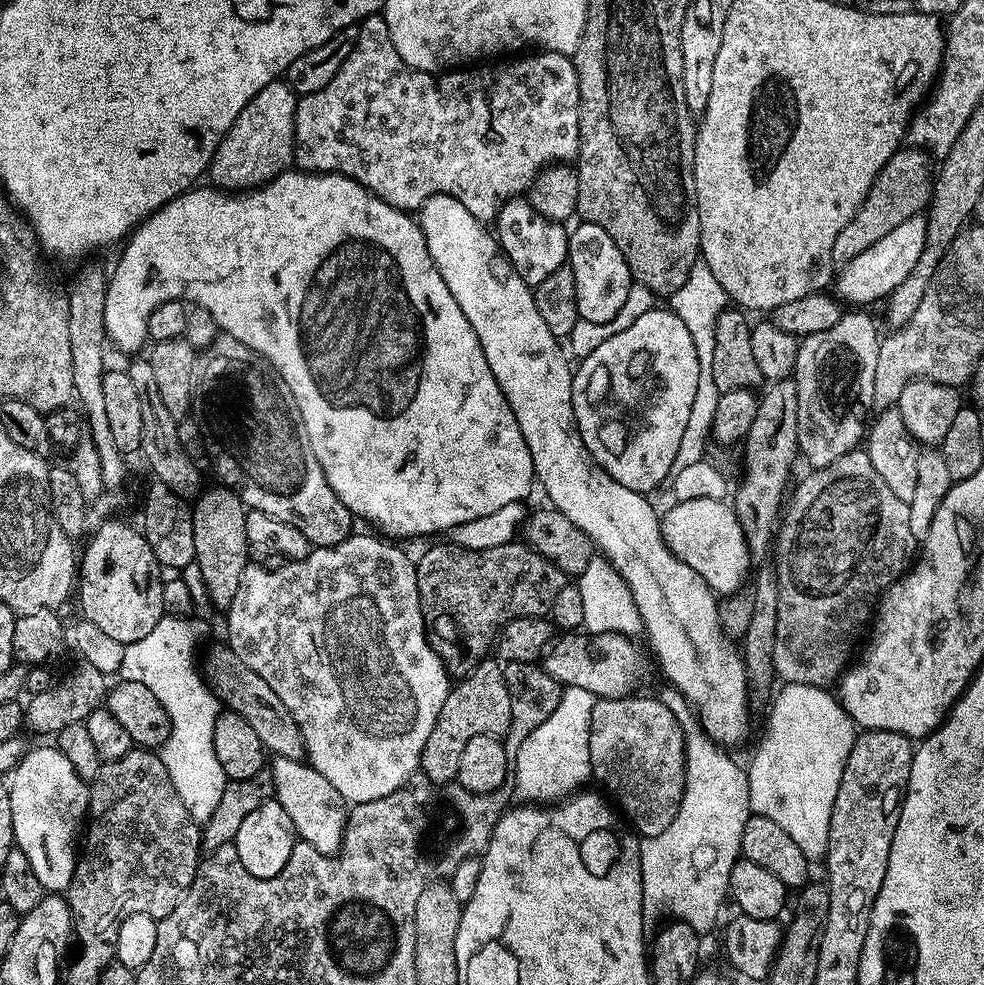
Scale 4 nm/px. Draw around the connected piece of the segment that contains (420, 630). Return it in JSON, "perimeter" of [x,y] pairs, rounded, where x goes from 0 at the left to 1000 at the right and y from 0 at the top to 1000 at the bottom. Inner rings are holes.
{"perimeter":[[[359,542],[353,544],[343,554],[338,556],[322,556],[318,555],[317,561],[309,569],[298,569],[287,579],[270,579],[263,572],[253,572],[251,577],[246,580],[246,587],[243,592],[242,601],[238,606],[238,611],[230,620],[232,626],[232,647],[230,653],[232,657],[238,660],[238,664],[242,664],[242,668],[246,668],[246,672],[250,672],[250,676],[254,676],[254,680],[258,680],[258,684],[262,684],[273,694],[278,705],[283,705],[283,709],[287,709],[291,721],[295,721],[295,725],[299,725],[299,733],[303,733],[303,737],[307,741],[307,749],[309,750],[309,762],[311,764],[312,775],[316,776],[319,782],[323,782],[323,786],[327,786],[331,790],[331,794],[335,794],[335,798],[339,798],[339,802],[343,802],[343,806],[348,806],[348,810],[355,817],[361,818],[368,814],[380,814],[380,810],[392,810],[392,806],[400,806],[400,802],[404,802],[419,789],[419,787],[427,779],[427,766],[433,757],[433,749],[437,749],[437,741],[441,741],[441,733],[445,733],[445,725],[449,721],[449,713],[453,713],[455,701],[457,697],[457,683],[451,677],[447,666],[440,660],[435,651],[435,645],[431,643],[431,628],[429,627],[429,615],[425,607],[425,587],[423,586],[423,575],[420,565],[415,565],[407,556],[401,556],[393,547],[382,544],[365,544]]]}

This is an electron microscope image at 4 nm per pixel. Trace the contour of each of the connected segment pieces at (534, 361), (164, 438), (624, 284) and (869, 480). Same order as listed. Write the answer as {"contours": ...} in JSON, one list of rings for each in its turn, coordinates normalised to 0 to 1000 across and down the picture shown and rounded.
{"contours":[[[[453,197],[437,200],[425,213],[425,226],[433,242],[437,262],[441,262],[445,278],[449,278],[449,286],[457,290],[457,298],[461,298],[461,307],[470,311],[474,327],[482,331],[482,339],[486,339],[494,359],[494,368],[498,368],[498,376],[518,416],[522,416],[526,437],[530,437],[530,445],[535,445],[535,453],[539,457],[544,486],[557,503],[556,511],[575,522],[587,538],[595,540],[603,553],[614,559],[611,560],[613,568],[622,570],[624,579],[628,579],[648,615],[653,645],[659,645],[659,654],[667,665],[672,684],[679,689],[676,691],[682,697],[699,710],[714,744],[729,757],[754,754],[760,747],[760,689],[753,659],[744,655],[747,653],[736,645],[731,634],[729,602],[720,596],[713,583],[701,579],[697,571],[690,569],[679,557],[679,549],[671,538],[672,525],[669,520],[667,524],[663,517],[659,509],[662,507],[655,501],[640,497],[632,493],[632,489],[620,485],[620,481],[616,481],[616,477],[602,466],[585,435],[581,411],[582,371],[577,371],[578,362],[575,357],[573,362],[570,346],[561,338],[559,331],[555,331],[551,319],[547,319],[542,293],[516,267],[503,239],[497,232],[495,236],[490,224],[482,221],[482,217],[478,217],[465,201]]],[[[138,363],[134,371],[128,374],[130,382],[136,388],[140,408],[144,412],[144,449],[142,455],[146,463],[150,466],[150,471],[154,474],[154,479],[160,488],[169,492],[177,502],[188,506],[199,506],[205,498],[203,491],[203,479],[199,476],[200,468],[188,459],[183,451],[183,446],[179,440],[179,430],[176,427],[173,416],[169,416],[169,411],[165,409],[165,404],[161,397],[161,388],[157,388],[157,372],[152,372],[149,363]]],[[[589,225],[586,228],[585,232],[582,230],[577,237],[575,268],[583,278],[587,319],[589,324],[596,327],[620,327],[620,323],[624,323],[624,319],[628,319],[628,315],[632,315],[632,307],[636,307],[636,298],[640,298],[640,290],[644,286],[640,278],[640,270],[636,270],[636,262],[632,258],[632,254],[628,254],[624,242],[620,242],[620,238],[616,238],[616,234],[612,234],[612,229],[604,229],[597,225]]],[[[881,458],[861,459],[843,469],[843,473],[826,475],[820,481],[809,496],[804,496],[805,509],[800,509],[787,544],[789,596],[793,599],[791,640],[787,640],[787,680],[797,694],[841,698],[863,677],[866,657],[874,641],[883,637],[898,600],[922,582],[932,563],[933,549],[929,538],[925,538],[923,509],[912,506],[904,493],[896,489]]]]}

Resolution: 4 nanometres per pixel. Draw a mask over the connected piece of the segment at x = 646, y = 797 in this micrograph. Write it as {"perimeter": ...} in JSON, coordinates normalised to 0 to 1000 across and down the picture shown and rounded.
{"perimeter":[[[649,705],[630,710],[607,710],[600,725],[600,778],[605,795],[610,795],[615,805],[622,804],[621,811],[628,820],[630,815],[629,823],[651,850],[673,847],[673,843],[685,835],[695,805],[695,741],[671,710],[663,708],[662,711]]]}

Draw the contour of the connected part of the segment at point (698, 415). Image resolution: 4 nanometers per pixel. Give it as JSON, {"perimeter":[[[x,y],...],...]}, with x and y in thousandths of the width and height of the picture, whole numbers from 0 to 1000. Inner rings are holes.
{"perimeter":[[[709,266],[704,270],[697,286],[693,286],[693,290],[681,302],[681,316],[689,323],[693,323],[697,335],[701,335],[701,344],[705,346],[705,355],[709,359],[709,372],[711,373],[709,397],[705,400],[705,412],[701,415],[701,425],[697,427],[693,450],[689,452],[689,462],[685,465],[684,480],[716,466],[717,459],[715,457],[718,451],[722,451],[726,416],[730,416],[730,404],[733,399],[726,388],[726,335],[730,323],[735,319],[737,313],[741,312],[741,309],[738,294],[734,294],[730,282],[726,282],[726,278],[722,278],[722,270],[714,266]]]}

